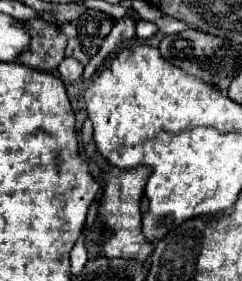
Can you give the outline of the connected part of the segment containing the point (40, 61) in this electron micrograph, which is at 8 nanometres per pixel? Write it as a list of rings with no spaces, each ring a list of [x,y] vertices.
[[[34,18],[32,22],[24,22],[26,32],[30,34],[30,46],[20,54],[20,62],[34,68],[52,72],[64,58],[66,40],[56,24]]]

